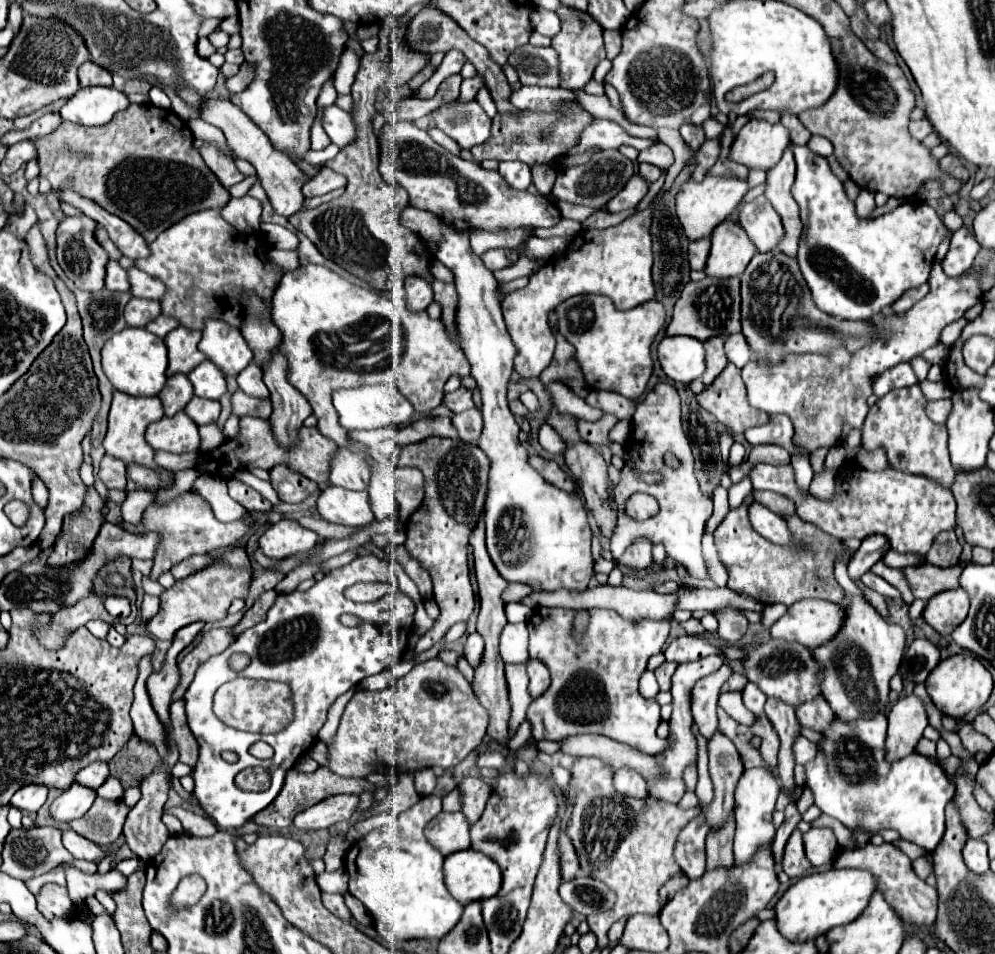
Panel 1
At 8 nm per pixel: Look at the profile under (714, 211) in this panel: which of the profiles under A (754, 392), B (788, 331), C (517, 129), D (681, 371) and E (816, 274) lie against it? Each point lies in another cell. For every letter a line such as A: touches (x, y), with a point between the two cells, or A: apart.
A: apart
B: apart
C: apart
D: apart
E: apart

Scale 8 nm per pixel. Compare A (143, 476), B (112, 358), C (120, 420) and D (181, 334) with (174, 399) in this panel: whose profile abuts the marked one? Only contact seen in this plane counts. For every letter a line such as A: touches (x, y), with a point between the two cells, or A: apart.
A: apart
B: touches (163, 386)
C: touches (161, 404)
D: touches (176, 373)

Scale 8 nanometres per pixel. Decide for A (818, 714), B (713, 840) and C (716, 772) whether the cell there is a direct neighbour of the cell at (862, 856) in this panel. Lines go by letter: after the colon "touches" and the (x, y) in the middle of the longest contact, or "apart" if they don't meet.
A: apart
B: apart
C: apart

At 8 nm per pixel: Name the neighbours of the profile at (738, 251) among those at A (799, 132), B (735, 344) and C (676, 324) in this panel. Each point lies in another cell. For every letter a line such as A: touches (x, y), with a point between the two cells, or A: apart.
A: apart
B: apart
C: touches (722, 277)

